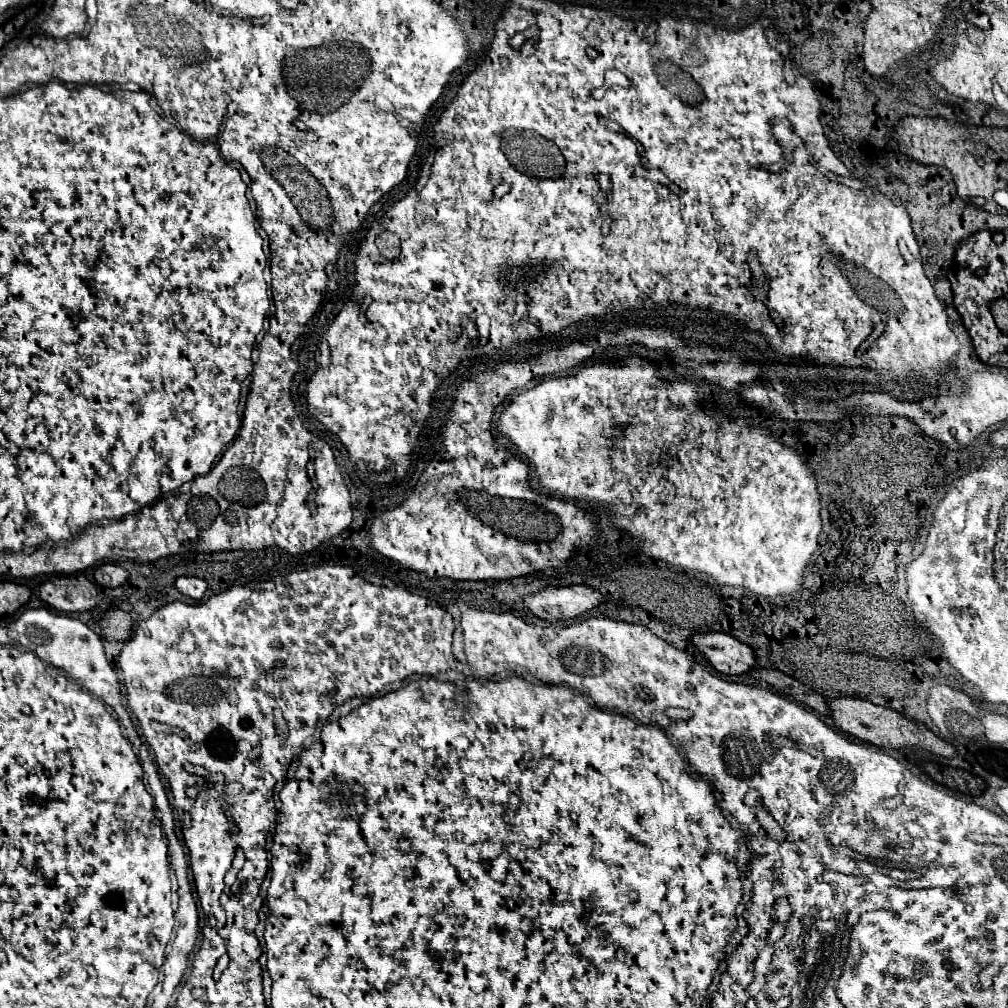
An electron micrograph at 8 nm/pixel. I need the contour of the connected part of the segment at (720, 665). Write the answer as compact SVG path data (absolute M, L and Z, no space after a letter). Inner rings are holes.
M697 634L693 644L721 674L745 674L755 666L753 650L729 634Z

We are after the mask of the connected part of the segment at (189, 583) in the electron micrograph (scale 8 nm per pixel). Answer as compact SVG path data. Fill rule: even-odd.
M181 576L181 578L177 578L175 586L181 594L185 594L193 600L201 600L205 590L207 590L207 582L203 578L197 578L197 576Z

